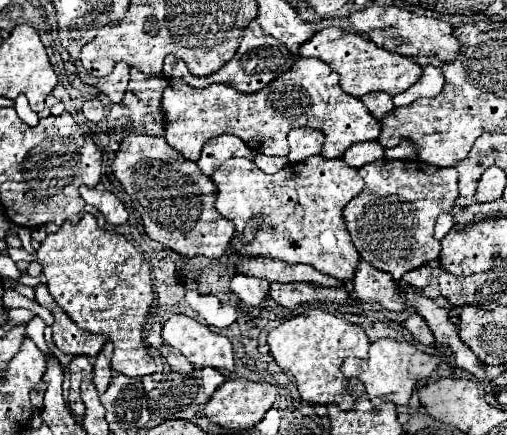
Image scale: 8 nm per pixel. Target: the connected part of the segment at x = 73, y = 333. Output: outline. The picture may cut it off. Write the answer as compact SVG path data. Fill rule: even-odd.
M40 283L36 287L36 301L44 307L48 307L56 321L52 325L52 339L54 345L64 353L64 355L86 355L86 357L96 357L98 351L102 349L102 345L106 343L104 335L94 335L88 333L84 329L80 329L60 307L58 303L52 299L52 295L48 293L46 285Z

